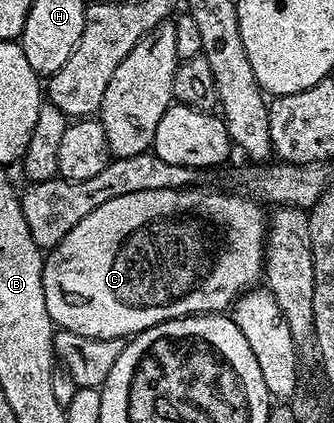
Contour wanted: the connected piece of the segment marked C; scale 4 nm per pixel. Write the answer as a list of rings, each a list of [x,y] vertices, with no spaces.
[[[193,187],[193,188],[185,188],[185,189],[164,189],[164,190],[148,190],[148,191],[137,191],[137,192],[136,192],[136,193],[135,193],[135,194],[128,194],[128,195],[122,195],[122,196],[120,196],[120,198],[116,198],[116,199],[110,199],[110,200],[108,200],[108,201],[107,201],[107,202],[106,202],[106,203],[103,203],[103,204],[101,204],[101,205],[100,205],[100,207],[97,207],[97,208],[96,208],[96,209],[95,209],[95,210],[94,210],[94,211],[92,211],[92,213],[91,213],[91,214],[90,214],[90,215],[86,215],[86,216],[85,216],[85,217],[84,217],[84,219],[82,219],[82,220],[81,220],[81,221],[79,221],[79,222],[78,222],[78,223],[76,223],[76,225],[75,225],[75,226],[74,226],[74,227],[72,227],[72,229],[71,229],[71,230],[70,230],[70,231],[68,231],[68,233],[67,233],[67,234],[66,234],[66,235],[64,235],[64,237],[63,237],[63,239],[62,239],[62,241],[61,241],[61,242],[59,242],[59,244],[58,244],[58,245],[56,245],[56,246],[55,246],[55,247],[53,247],[53,248],[51,248],[51,249],[50,249],[50,250],[49,250],[49,252],[47,252],[47,253],[46,253],[46,254],[45,254],[45,257],[44,257],[44,260],[43,260],[43,262],[42,262],[42,278],[43,278],[43,279],[44,279],[44,303],[48,303],[48,315],[49,315],[49,316],[50,316],[50,318],[52,318],[52,320],[54,320],[54,323],[55,323],[55,326],[57,326],[57,328],[58,328],[58,329],[67,329],[67,330],[68,330],[68,331],[76,331],[76,335],[84,335],[84,336],[85,336],[85,337],[91,337],[91,338],[92,338],[92,339],[129,339],[129,338],[131,338],[131,337],[133,337],[133,336],[134,336],[134,334],[136,334],[136,333],[139,333],[139,332],[140,332],[140,331],[144,331],[144,330],[145,330],[145,329],[147,329],[147,328],[148,328],[148,327],[156,327],[156,326],[157,326],[157,325],[159,325],[159,324],[160,324],[160,323],[164,323],[164,322],[165,322],[165,321],[175,321],[175,320],[176,320],[176,319],[180,319],[180,318],[181,318],[181,317],[194,317],[194,316],[196,316],[196,315],[197,315],[197,313],[220,313],[220,314],[225,314],[225,313],[226,313],[226,312],[227,312],[227,310],[229,310],[229,309],[230,309],[230,308],[231,308],[231,306],[233,306],[233,304],[234,304],[234,302],[235,302],[235,300],[236,300],[236,299],[237,299],[237,298],[239,298],[239,297],[241,297],[241,296],[242,296],[242,294],[243,294],[243,293],[245,293],[245,292],[247,292],[247,291],[249,291],[249,290],[251,290],[251,289],[253,289],[253,288],[255,288],[255,286],[257,286],[257,285],[258,285],[258,284],[259,284],[259,282],[261,282],[261,281],[262,281],[262,280],[263,280],[263,277],[264,277],[264,250],[265,250],[265,247],[266,247],[266,235],[267,235],[267,232],[268,232],[268,217],[267,217],[267,214],[266,214],[266,213],[265,213],[265,212],[264,212],[264,213],[263,213],[263,214],[262,214],[262,210],[264,210],[264,209],[263,209],[263,206],[262,206],[262,205],[261,205],[261,204],[259,204],[259,202],[258,202],[258,201],[257,201],[257,200],[254,200],[254,199],[251,199],[251,198],[250,198],[250,197],[249,197],[249,196],[246,196],[246,195],[243,195],[243,194],[242,194],[242,193],[241,193],[241,192],[238,192],[238,191],[232,191],[232,192],[236,192],[236,193],[213,193],[213,191],[212,191],[212,190],[210,190],[210,189],[212,189],[212,188],[210,188],[210,187]]]

